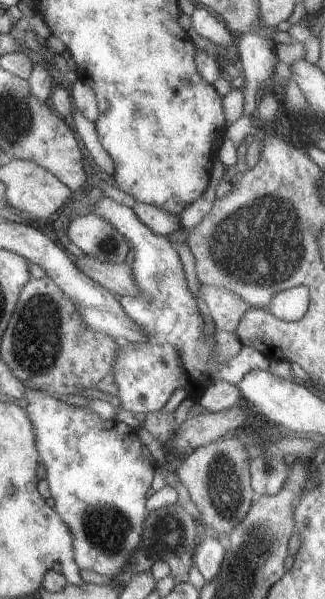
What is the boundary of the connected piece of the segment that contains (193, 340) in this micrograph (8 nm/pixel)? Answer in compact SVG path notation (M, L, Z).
M102 198L91 207L91 213L106 219L129 242L135 252L135 260L132 264L134 280L137 282L140 293L133 296L121 296L120 304L124 312L146 333L145 342L127 342L119 346L114 362L114 380L118 385L118 397L123 403L124 409L138 412L156 412L163 410L171 395L178 387L185 387L188 396L193 400L199 399L204 389L216 381L238 384L246 373L252 369L268 371L270 361L267 356L257 350L244 347L231 361L224 366L218 366L214 370L210 367L214 342L214 333L207 339L203 339L204 320L197 307L197 299L187 286L187 279L183 271L183 265L179 259L179 253L173 242L166 236L157 235L146 225L143 225L135 215L132 208L125 207L114 202L111 198Z

